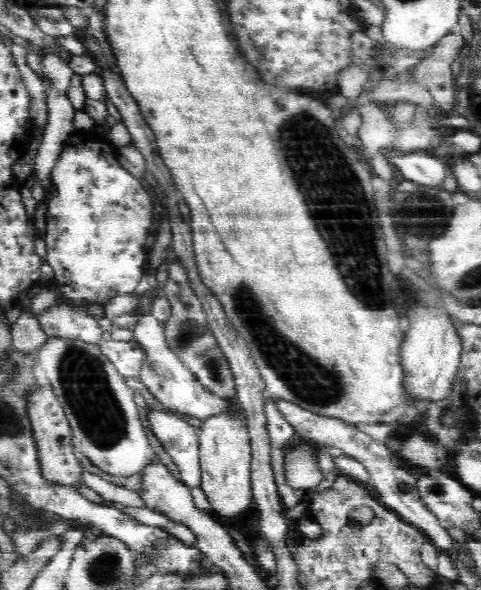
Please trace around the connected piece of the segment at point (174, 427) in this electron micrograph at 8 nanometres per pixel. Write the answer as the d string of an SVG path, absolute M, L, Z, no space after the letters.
M148 405L146 429L160 441L182 476L182 483L190 489L201 487L201 467L198 463L198 429L182 417L160 411Z

